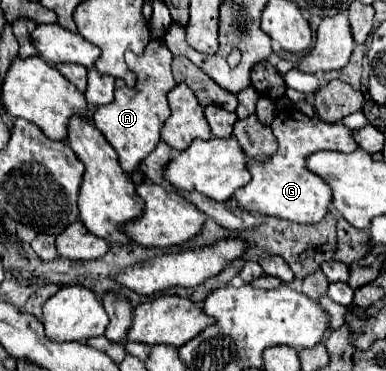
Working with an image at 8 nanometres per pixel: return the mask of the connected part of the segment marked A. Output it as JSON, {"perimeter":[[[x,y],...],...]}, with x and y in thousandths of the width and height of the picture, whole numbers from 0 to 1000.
{"perimeter":[[[417,105],[386,111],[376,143],[345,148],[329,137],[324,164],[339,191],[360,191],[360,224],[334,240],[313,213],[298,218],[298,267],[282,283],[251,288],[241,305],[241,332],[288,385],[288,396],[308,418],[308,445],[324,466],[345,466],[365,429],[376,429],[412,385],[412,348],[422,342],[427,321],[438,315],[443,294],[433,283],[433,245],[453,235],[453,213],[443,197],[448,148],[417,116]]]}

